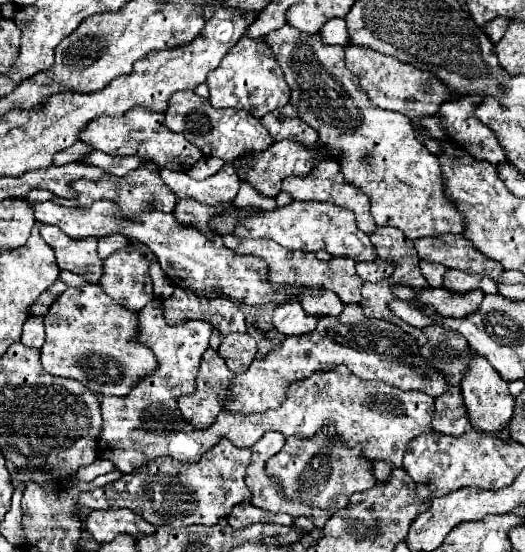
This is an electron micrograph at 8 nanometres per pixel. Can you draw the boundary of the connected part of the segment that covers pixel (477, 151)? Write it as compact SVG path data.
M460 97L458 101L444 103L440 107L442 123L448 139L462 145L474 159L500 165L506 161L504 149L498 145L490 129L474 117L474 105L478 105L480 99L482 97Z

